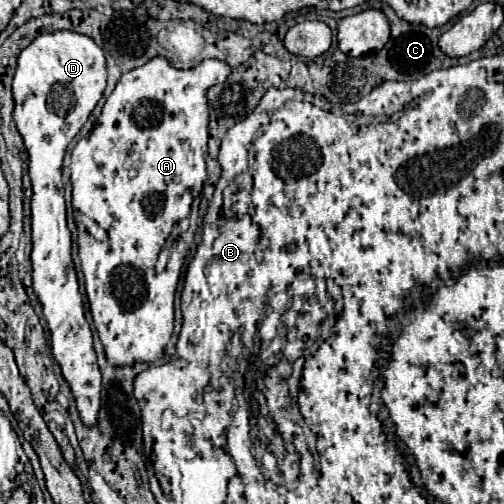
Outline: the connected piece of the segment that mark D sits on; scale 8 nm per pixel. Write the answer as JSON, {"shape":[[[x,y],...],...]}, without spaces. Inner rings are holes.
{"shape":[[[59,30],[53,34],[37,36],[17,60],[17,72],[12,82],[12,95],[15,98],[15,112],[13,120],[17,130],[25,142],[29,154],[29,178],[33,184],[31,196],[31,276],[33,276],[33,290],[43,306],[43,316],[47,320],[51,332],[51,348],[53,358],[61,366],[63,378],[67,380],[75,404],[85,426],[97,426],[99,408],[101,408],[101,372],[97,366],[95,350],[93,350],[93,334],[85,320],[83,300],[79,294],[79,284],[71,260],[71,232],[67,228],[67,213],[63,196],[63,180],[61,180],[61,164],[69,142],[79,134],[83,124],[87,122],[91,110],[103,96],[107,82],[107,68],[103,50],[89,38],[71,30]]]}

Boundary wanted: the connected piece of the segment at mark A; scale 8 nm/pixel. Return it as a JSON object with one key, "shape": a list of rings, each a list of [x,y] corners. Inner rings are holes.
{"shape":[[[157,56],[145,66],[121,76],[89,136],[81,138],[71,152],[73,208],[95,220],[107,232],[103,242],[95,242],[82,224],[77,227],[79,260],[89,310],[111,366],[157,362],[163,358],[165,346],[173,336],[175,290],[183,260],[193,242],[193,232],[197,230],[201,190],[207,182],[205,154],[209,140],[209,108],[205,92],[213,84],[225,82],[229,74],[229,64],[221,60],[203,60],[191,70],[177,70],[165,58]],[[181,220],[189,220],[189,230],[179,234],[175,244],[169,246],[169,236]]]}

